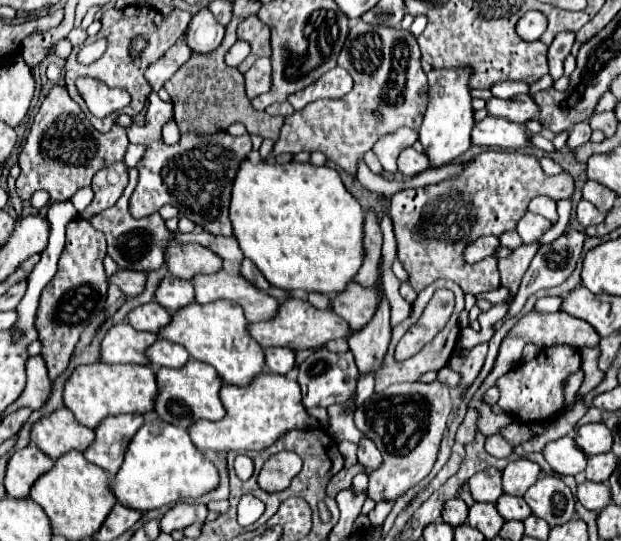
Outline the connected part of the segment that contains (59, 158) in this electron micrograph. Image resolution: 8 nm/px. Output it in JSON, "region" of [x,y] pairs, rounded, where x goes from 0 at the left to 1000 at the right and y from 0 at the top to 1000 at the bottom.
{"region":[[[85,155],[31,285],[34,322],[27,329],[27,359],[34,370],[47,370],[56,351],[72,351],[79,355],[82,370],[111,370],[127,348],[147,344],[147,329],[156,314],[195,299],[205,266],[208,259],[201,233],[182,229],[176,244],[156,244],[127,192],[108,174],[108,163]]]}

